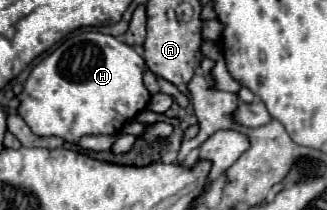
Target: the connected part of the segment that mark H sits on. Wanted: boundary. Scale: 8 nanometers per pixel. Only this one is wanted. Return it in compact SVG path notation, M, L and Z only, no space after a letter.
M87 28L75 30L31 70L27 82L23 84L23 92L19 94L21 104L17 112L37 136L59 136L71 144L77 144L83 136L119 132L123 124L133 120L149 104L151 94L143 86L143 68L145 62L133 46L109 34Z

